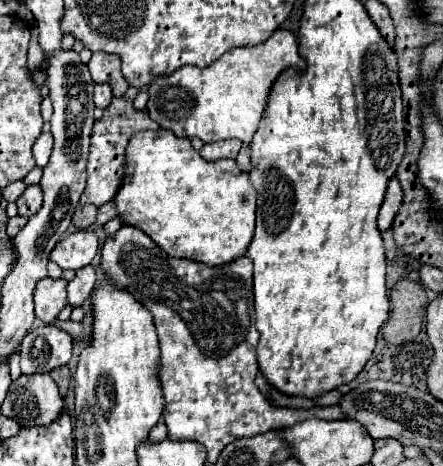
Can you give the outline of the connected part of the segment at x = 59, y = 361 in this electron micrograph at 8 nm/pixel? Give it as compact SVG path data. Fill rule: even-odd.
M42 326L28 332L22 342L20 352L20 366L22 374L36 374L36 372L50 372L70 362L72 342L70 334L56 326Z

